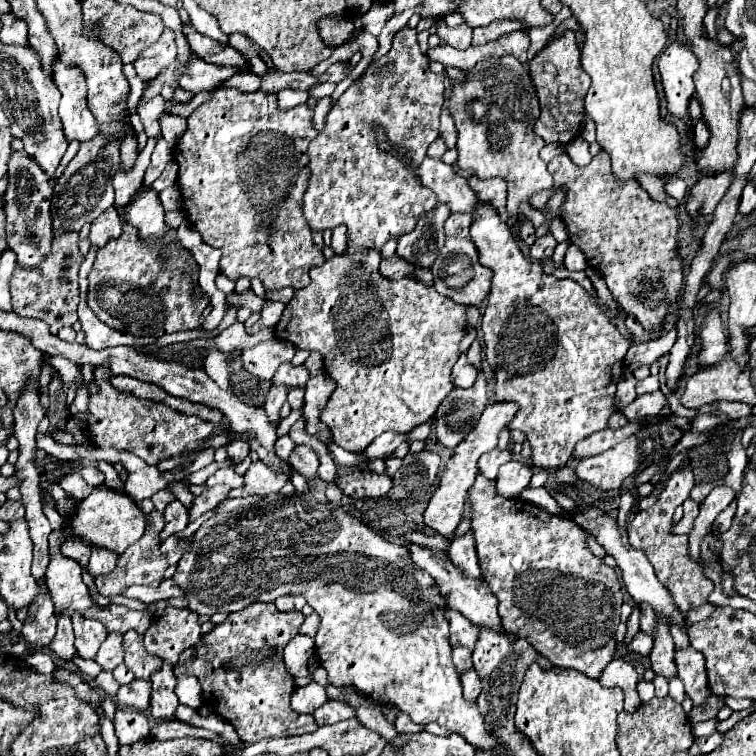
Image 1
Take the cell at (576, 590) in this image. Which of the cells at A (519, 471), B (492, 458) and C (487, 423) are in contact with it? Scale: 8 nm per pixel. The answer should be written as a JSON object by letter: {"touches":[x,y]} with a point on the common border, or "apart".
{"A":{"touches":[501,494]},"B":{"touches":[486,477]},"C":{"touches":[469,489]}}

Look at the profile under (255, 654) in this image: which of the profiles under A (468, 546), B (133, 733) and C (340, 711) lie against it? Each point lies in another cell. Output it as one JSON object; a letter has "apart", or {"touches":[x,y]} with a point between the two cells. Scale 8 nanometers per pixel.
{"A":"apart","B":"apart","C":{"touches":[315,720]}}

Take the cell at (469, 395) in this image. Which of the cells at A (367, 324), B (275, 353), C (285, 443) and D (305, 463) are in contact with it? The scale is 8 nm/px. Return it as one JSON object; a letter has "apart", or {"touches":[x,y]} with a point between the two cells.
{"A":{"touches":[443,400]},"B":"apart","C":"apart","D":"apart"}

